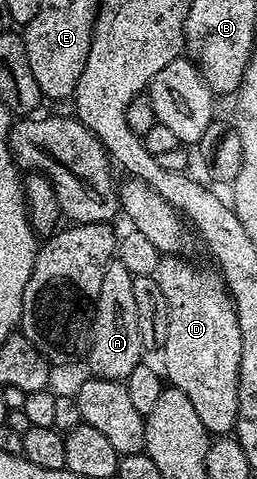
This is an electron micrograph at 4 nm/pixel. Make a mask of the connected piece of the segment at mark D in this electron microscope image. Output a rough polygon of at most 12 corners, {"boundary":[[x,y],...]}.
{"boundary":[[167,257],[162,374],[235,430],[241,329],[214,270]]}

